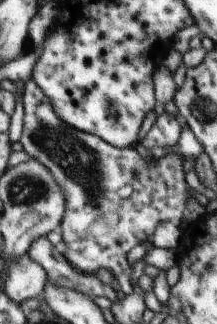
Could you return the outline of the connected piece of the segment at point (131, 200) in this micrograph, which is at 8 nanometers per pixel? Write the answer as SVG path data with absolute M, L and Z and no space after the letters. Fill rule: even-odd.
M33 79L26 81L22 96L24 123L20 142L31 159L37 160L50 170L54 181L62 188L66 198L66 209L60 224L63 254L75 268L84 273L97 273L99 268L107 268L118 279L121 294L133 293L132 285L137 267L132 267L127 262L126 256L129 250L147 241L155 232L157 224L171 221L180 226L185 216L188 216L187 200L194 197L192 193L194 190L185 182L185 169L182 166L185 157L179 153L177 146L167 147L166 155L149 163L136 148L119 148L99 138L98 135L69 126L58 117L50 99ZM127 186L133 192L123 199L119 196L119 190Z

